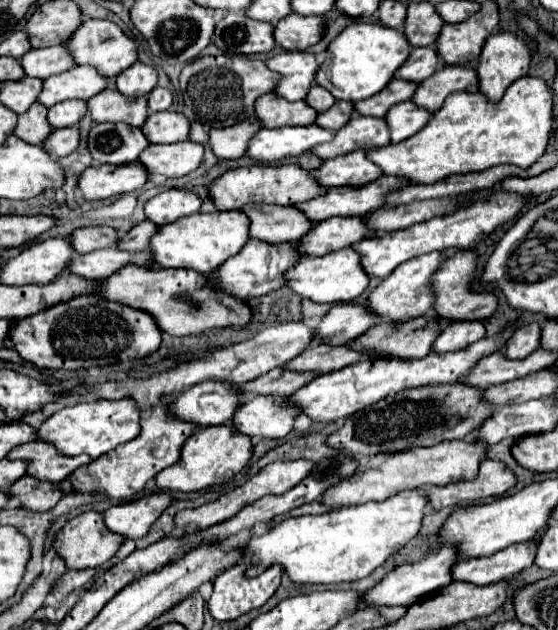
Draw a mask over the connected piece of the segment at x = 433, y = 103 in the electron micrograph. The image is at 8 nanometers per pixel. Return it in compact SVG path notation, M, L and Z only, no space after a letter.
M443 66L429 80L421 82L415 90L413 102L429 112L437 112L445 98L453 92L475 92L479 84L477 70L465 66Z

